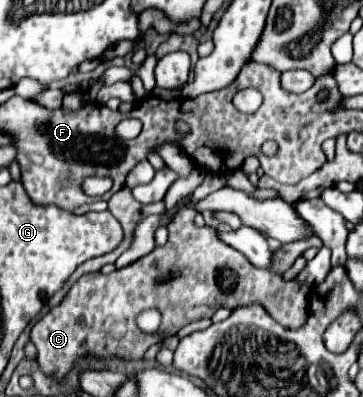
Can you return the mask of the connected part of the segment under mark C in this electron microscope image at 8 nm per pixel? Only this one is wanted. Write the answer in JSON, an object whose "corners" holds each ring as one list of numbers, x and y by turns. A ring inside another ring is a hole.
{"corners":[[184,207,176,213,174,221,168,225,168,241,162,247,156,247,150,255,144,259,116,269,108,275,88,273,80,277,66,297,56,305,50,307,46,317,42,317,32,327,32,343,38,349,38,363,44,373,52,375,56,381,60,381,74,365,76,357,82,357,86,353,94,353,96,357,126,357,126,359,142,359,150,345,164,341,170,335,176,335,176,331,192,321,212,317,216,309,228,307,236,309,240,305,248,303,260,303,282,327,286,329,300,329,308,317,308,287,298,287,294,281,284,281,278,275,270,275,270,271,262,271,260,267,254,267,240,251,228,247,216,237,216,231,212,227,196,227,194,218,196,211,192,207],[146,309,158,309,162,313,162,323,154,335,144,335,144,331,138,329,136,317,138,313]]}

